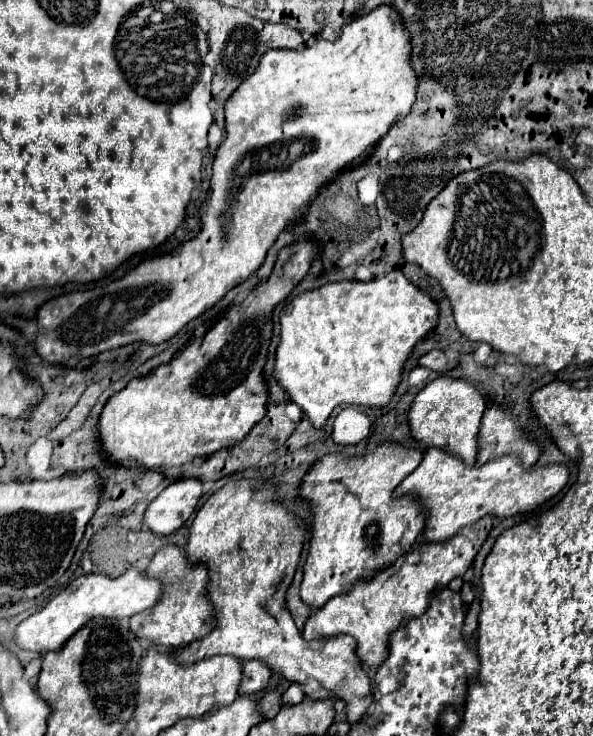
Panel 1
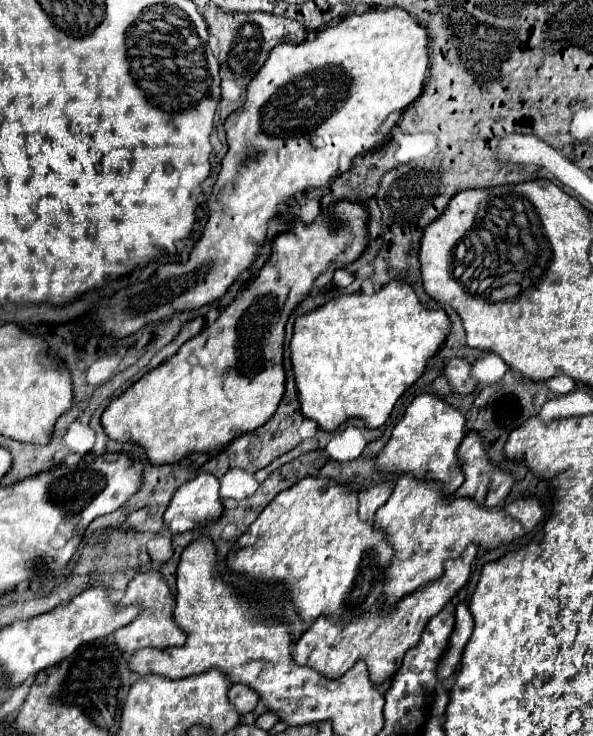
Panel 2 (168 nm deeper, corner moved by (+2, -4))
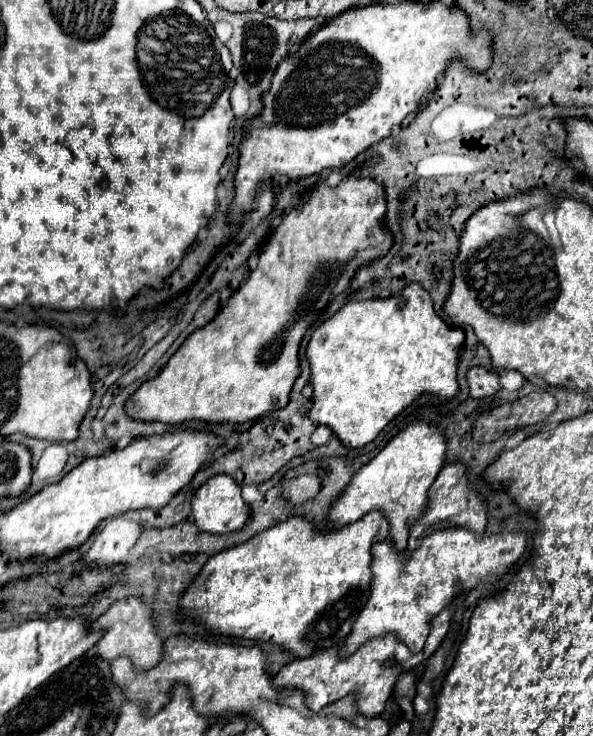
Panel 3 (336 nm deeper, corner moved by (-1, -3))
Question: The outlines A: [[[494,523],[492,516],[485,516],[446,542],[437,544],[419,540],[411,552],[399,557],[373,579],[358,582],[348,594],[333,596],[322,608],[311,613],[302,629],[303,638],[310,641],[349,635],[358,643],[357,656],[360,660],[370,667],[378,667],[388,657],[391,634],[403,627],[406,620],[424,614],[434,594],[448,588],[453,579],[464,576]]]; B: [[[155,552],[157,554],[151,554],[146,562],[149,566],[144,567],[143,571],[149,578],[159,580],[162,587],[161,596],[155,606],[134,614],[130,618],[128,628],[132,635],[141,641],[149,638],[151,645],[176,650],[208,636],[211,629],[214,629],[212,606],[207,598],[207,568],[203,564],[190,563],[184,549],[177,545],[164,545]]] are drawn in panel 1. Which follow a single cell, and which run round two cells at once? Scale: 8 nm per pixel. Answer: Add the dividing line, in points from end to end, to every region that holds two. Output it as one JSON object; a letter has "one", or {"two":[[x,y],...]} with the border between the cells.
{"A":"one","B":"one"}

